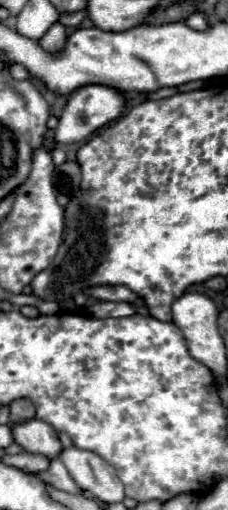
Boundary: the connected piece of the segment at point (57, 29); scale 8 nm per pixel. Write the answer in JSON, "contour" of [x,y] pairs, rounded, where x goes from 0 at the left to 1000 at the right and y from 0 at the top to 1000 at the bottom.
{"contour":[[[246,43],[202,67],[193,67],[193,75],[175,78],[175,90],[211,102],[211,106],[254,106],[281,90],[289,90],[289,78],[298,78],[298,71],[289,71],[289,55],[263,47],[263,43]]]}

